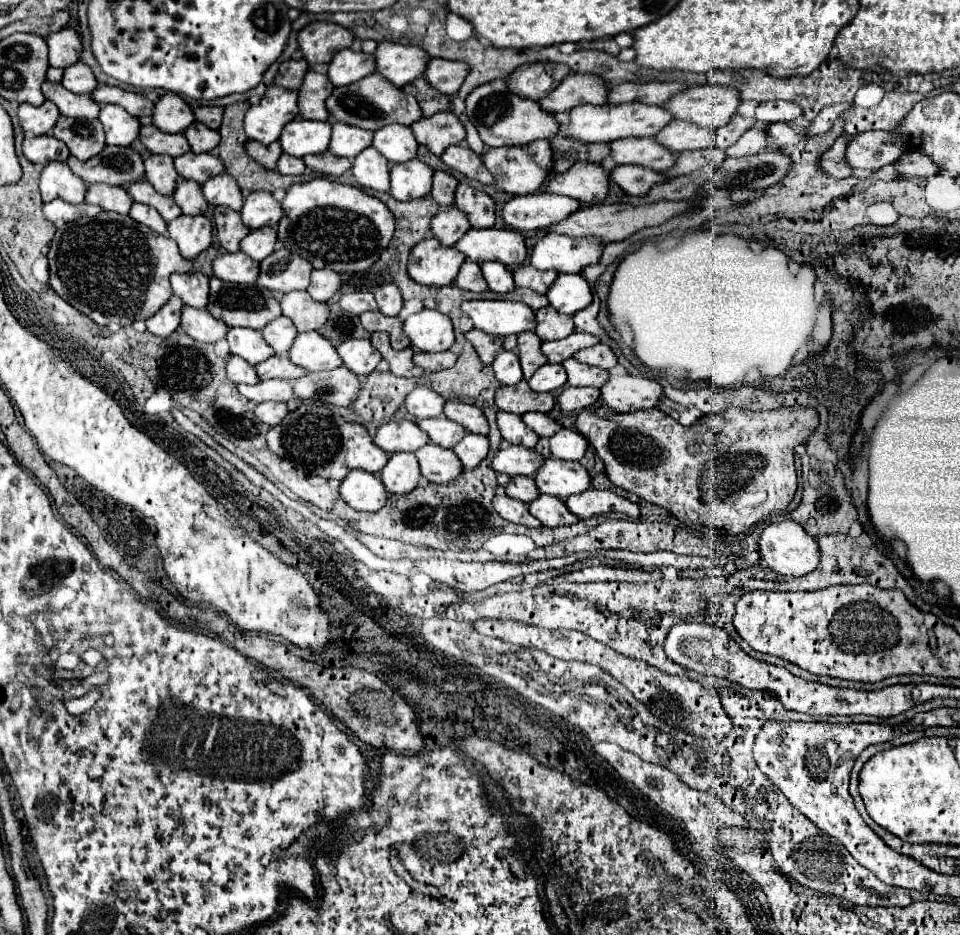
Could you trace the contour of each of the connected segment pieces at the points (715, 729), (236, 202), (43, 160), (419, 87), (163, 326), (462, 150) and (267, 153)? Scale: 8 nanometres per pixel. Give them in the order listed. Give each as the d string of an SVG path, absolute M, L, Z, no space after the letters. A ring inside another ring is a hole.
M479 621L477 629L489 637L497 637L509 643L519 645L519 639L531 639L531 645L521 645L521 647L533 647L533 649L541 649L557 659L563 661L583 661L583 663L591 663L601 667L603 671L607 671L611 677L615 677L619 683L623 683L633 697L637 697L637 701L641 701L657 719L665 721L669 727L691 733L691 735L699 735L699 737L707 737L711 739L711 743L719 743L721 739L725 739L731 731L731 719L727 717L727 713L723 711L719 697L705 689L701 683L691 681L687 677L673 677L667 673L661 673L659 669L637 661L637 659L627 659L615 651L611 651L611 647L597 643L593 639L589 639L587 635L581 635L577 631L569 631L569 629L557 629L557 631L547 631L547 629L539 629L533 625L523 625L523 623L515 623L515 621Z
M221 173L213 179L209 179L203 185L203 195L209 205L231 207L233 211L241 211L241 207L243 207L243 193L237 187L237 181L229 173Z
M41 135L41 137L27 137L23 141L23 153L29 161L47 165L49 161L67 161L69 149L63 141L55 139L53 135Z
M415 79L413 85L409 83L403 89L409 91L409 93L413 91L413 95L419 101L425 117L429 117L433 113L439 113L439 111L451 107L451 97L445 95L445 93L441 93L441 91L437 91L437 89L433 89L425 79Z
M173 295L165 307L161 307L151 319L147 319L147 329L153 333L153 335L159 335L159 337L169 337L177 327L179 327L179 319L181 319L181 309L183 309L183 303L177 295Z
M451 145L445 149L445 153L441 155L441 159L461 171L463 175L477 179L481 183L493 183L493 175L489 175L489 171L485 171L485 163L481 163L481 155L471 151L467 145Z
M247 141L247 153L259 161L263 167L267 169L275 169L277 167L277 159L281 157L281 143L275 141L271 143L269 147L265 147L263 143L257 143L257 141Z

